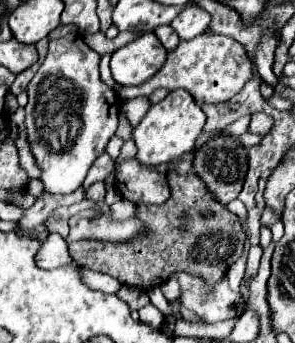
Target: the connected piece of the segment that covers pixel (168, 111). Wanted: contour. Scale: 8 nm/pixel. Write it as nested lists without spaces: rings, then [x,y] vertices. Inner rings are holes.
[[[175,90],[165,96],[165,100],[153,104],[145,118],[139,122],[139,126],[133,130],[133,140],[137,146],[137,160],[143,166],[159,166],[169,164],[183,154],[191,152],[195,146],[195,140],[199,138],[205,124],[205,114],[201,108],[193,102],[191,94],[185,90]]]

